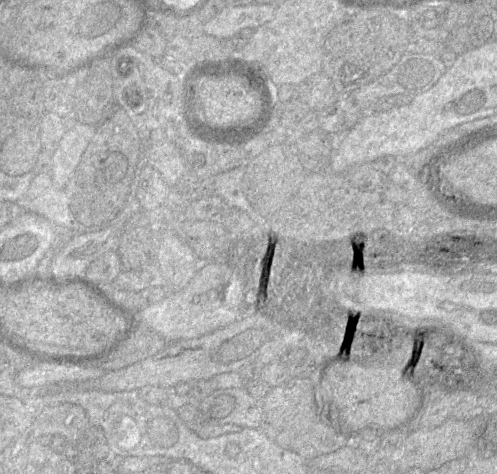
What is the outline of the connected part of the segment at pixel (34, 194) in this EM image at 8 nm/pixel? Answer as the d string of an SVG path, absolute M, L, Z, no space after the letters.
M37 174L28 190L16 201L25 212L35 213L59 230L71 230L73 233L99 231L101 228L86 228L73 216L69 208L69 199L63 189L57 188L50 174Z

